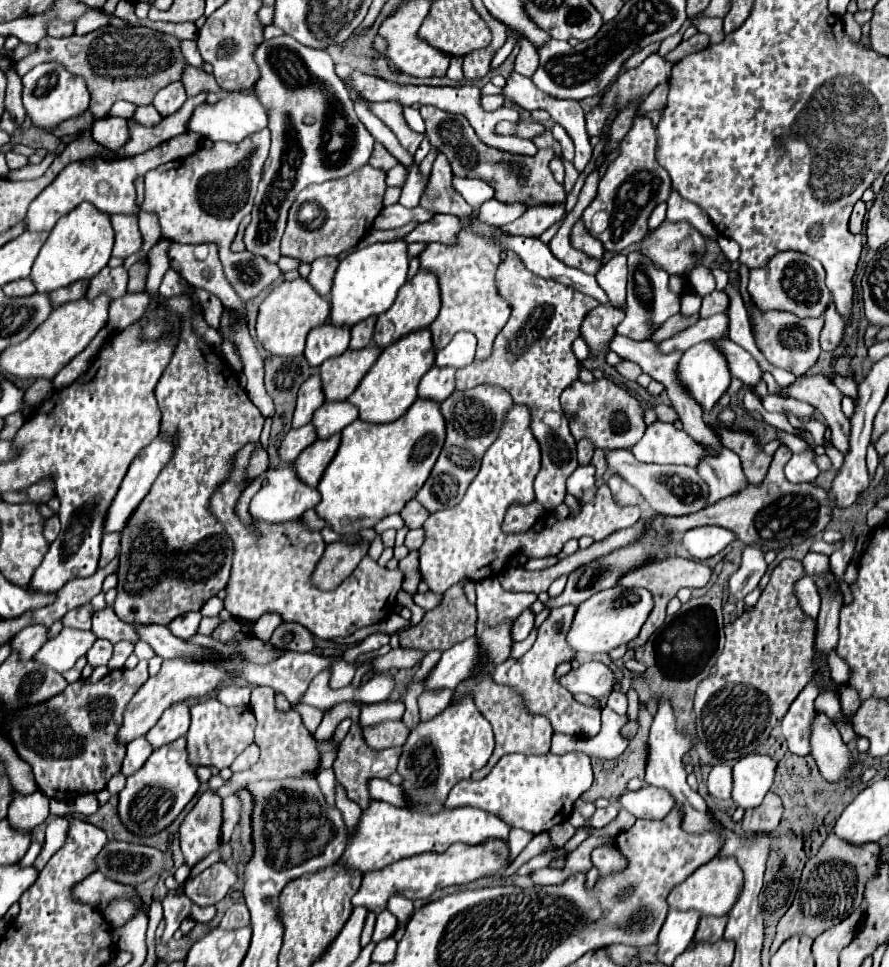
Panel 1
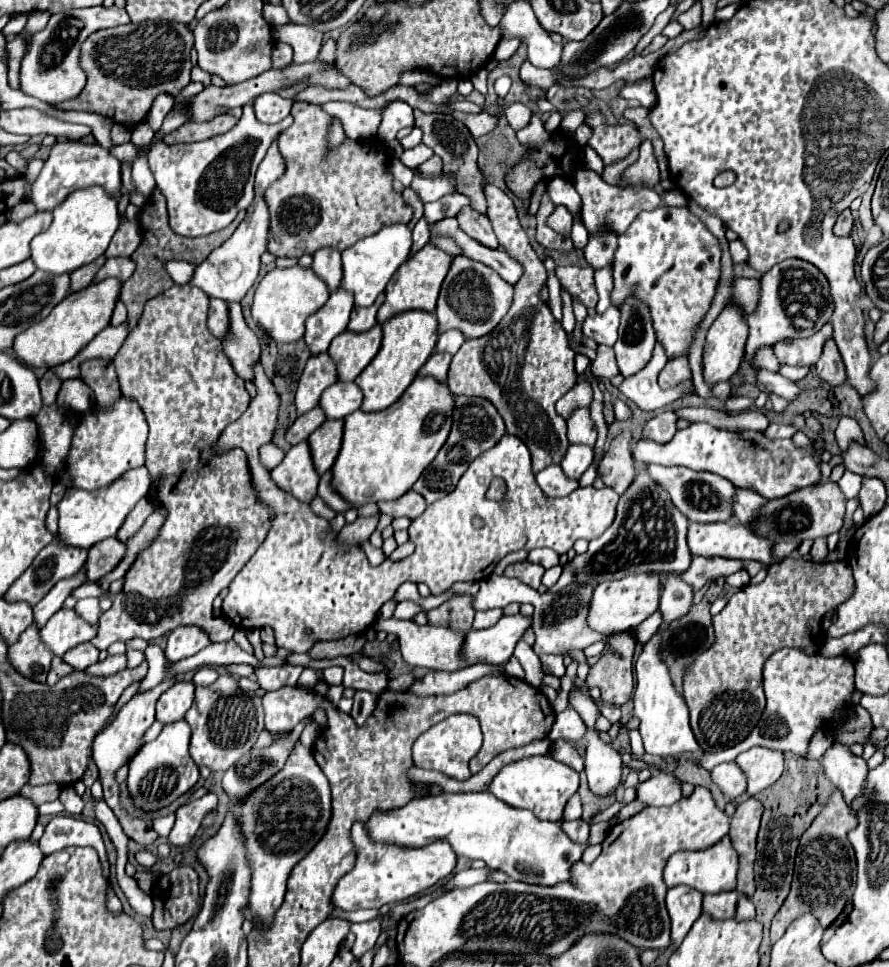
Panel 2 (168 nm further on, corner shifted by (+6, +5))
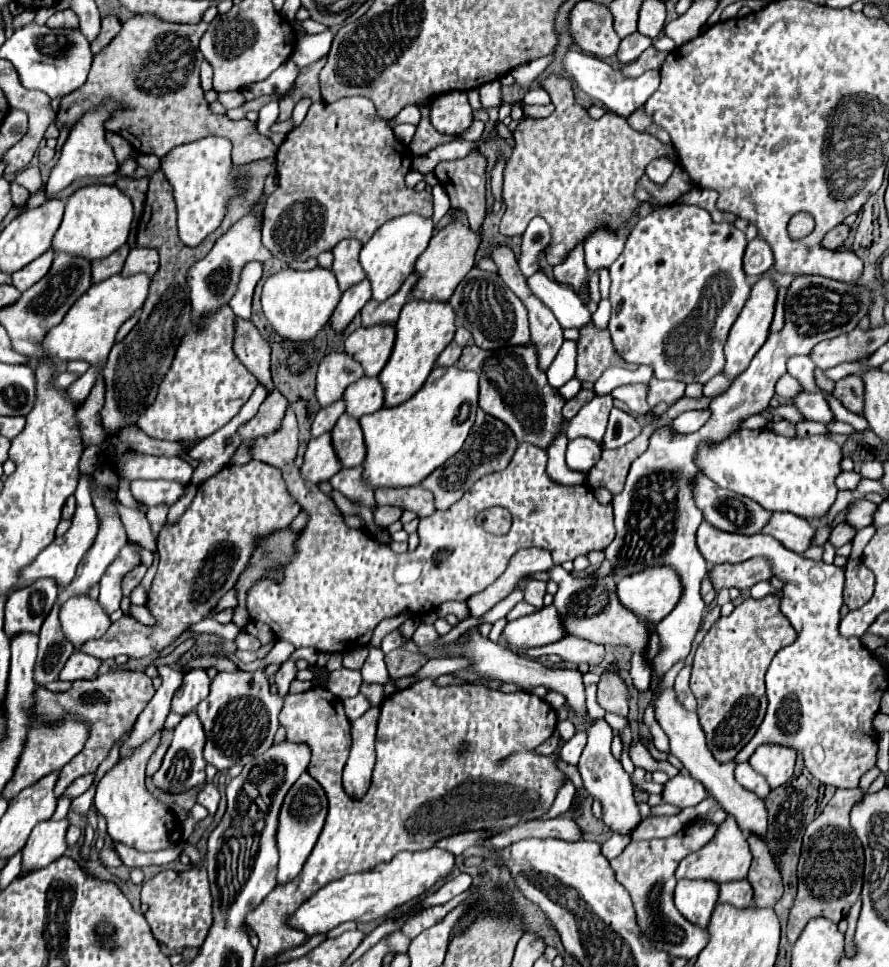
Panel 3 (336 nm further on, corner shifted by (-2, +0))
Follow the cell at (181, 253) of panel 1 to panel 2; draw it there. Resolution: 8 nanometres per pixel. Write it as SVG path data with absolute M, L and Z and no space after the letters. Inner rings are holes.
M229 303L229 311L231 311L233 337L231 339L223 339L225 353L231 359L237 375L247 379L247 381L253 381L253 369L255 369L255 365L259 363L259 357L261 357L259 339L247 327L239 303Z

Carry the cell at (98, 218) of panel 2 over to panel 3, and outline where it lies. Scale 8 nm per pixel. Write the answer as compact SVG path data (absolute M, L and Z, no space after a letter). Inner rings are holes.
M91 184L79 188L75 194L67 198L65 216L59 230L53 236L51 252L79 256L89 262L107 258L127 242L131 220L133 220L133 204L129 196L125 196L117 186Z

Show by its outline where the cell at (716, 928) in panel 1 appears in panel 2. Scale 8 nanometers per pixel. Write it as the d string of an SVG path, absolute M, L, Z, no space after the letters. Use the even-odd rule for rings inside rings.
M737 891L707 895L707 897L703 897L703 911L709 913L713 919L735 917L737 899L739 899L739 893Z

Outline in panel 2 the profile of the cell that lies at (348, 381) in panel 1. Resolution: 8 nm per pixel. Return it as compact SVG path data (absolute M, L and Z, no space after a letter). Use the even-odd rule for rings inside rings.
M381 325L363 333L343 331L329 345L329 355L339 367L339 381L355 381L357 375L373 361L381 347Z

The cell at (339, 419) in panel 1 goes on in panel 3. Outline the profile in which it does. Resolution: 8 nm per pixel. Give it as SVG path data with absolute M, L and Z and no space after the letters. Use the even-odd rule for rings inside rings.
M359 378L343 392L345 412L359 420L365 414L373 414L383 406L383 388L377 378Z

